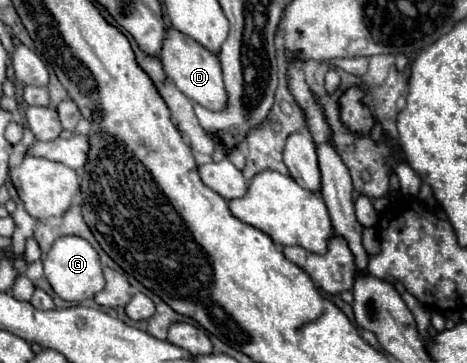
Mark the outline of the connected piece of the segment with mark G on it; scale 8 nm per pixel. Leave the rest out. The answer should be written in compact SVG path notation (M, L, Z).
M64 236L52 244L44 260L44 274L52 290L62 300L68 302L82 302L86 298L94 298L94 294L104 288L104 276L102 276L102 264L98 252L80 236Z

